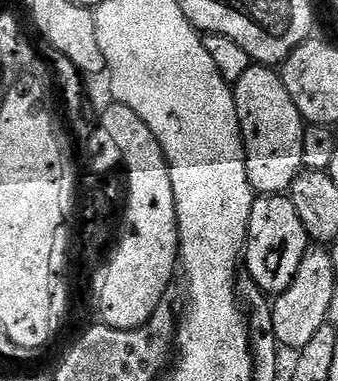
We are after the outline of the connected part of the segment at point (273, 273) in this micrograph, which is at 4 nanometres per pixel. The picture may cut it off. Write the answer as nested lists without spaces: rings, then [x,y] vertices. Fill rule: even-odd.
[[[280,193],[255,196],[246,236],[244,269],[264,292],[277,295],[288,291],[292,279],[296,279],[296,271],[300,271],[300,259],[304,259],[311,245],[310,236],[304,231],[304,223],[300,223],[300,215],[296,215],[289,196]]]

